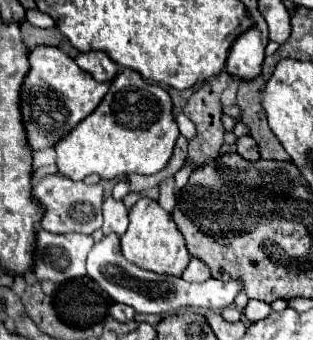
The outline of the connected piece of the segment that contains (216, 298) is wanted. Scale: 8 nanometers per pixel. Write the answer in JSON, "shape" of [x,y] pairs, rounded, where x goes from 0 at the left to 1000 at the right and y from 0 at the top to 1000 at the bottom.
{"shape":[[[345,688],[294,724],[275,788],[281,788],[281,812],[300,818],[319,835],[319,847],[332,847],[371,888],[409,894],[435,918],[460,918],[460,924],[530,924],[530,918],[575,918],[594,906],[671,906],[671,912],[722,906],[748,894],[748,876],[773,853],[773,841],[754,824],[709,829],[709,824],[671,818],[658,829],[613,835],[562,812],[524,812],[524,806],[454,794],[396,759],[383,735],[377,688]]]}

